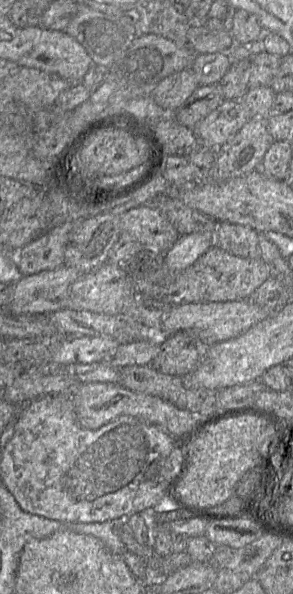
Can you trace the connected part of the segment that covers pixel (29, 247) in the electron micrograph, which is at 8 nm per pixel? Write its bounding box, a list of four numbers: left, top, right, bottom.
[16,221,73,276]

